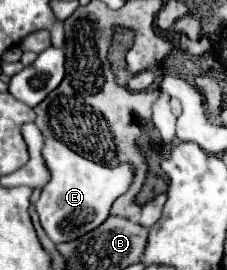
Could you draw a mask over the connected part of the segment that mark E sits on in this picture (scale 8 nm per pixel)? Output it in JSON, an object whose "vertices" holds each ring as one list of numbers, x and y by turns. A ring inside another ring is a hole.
{"vertices":[[45,141,41,151,45,165,51,173,49,183,43,187,43,193,39,201,35,203,35,209,39,213,41,225,47,233,47,237,53,243,65,243,73,241,77,237,83,237,85,233,97,229,107,217,113,201,123,195,131,181,133,181,133,167,131,165,119,165,115,169,103,167,99,163,93,163,77,153,73,153,67,145,59,141]]}

